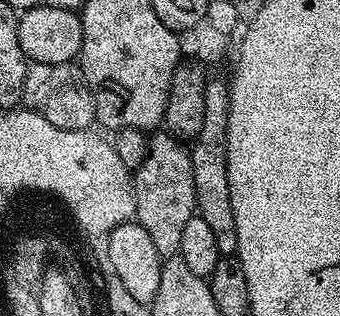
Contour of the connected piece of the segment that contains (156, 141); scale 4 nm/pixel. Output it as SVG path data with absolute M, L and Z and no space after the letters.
M157 131L149 139L146 162L142 162L142 166L135 169L134 187L135 223L140 224L142 230L146 230L146 234L150 234L154 242L154 250L158 250L160 257L177 255L182 246L182 233L186 222L190 222L190 218L197 215L191 151L168 132Z

